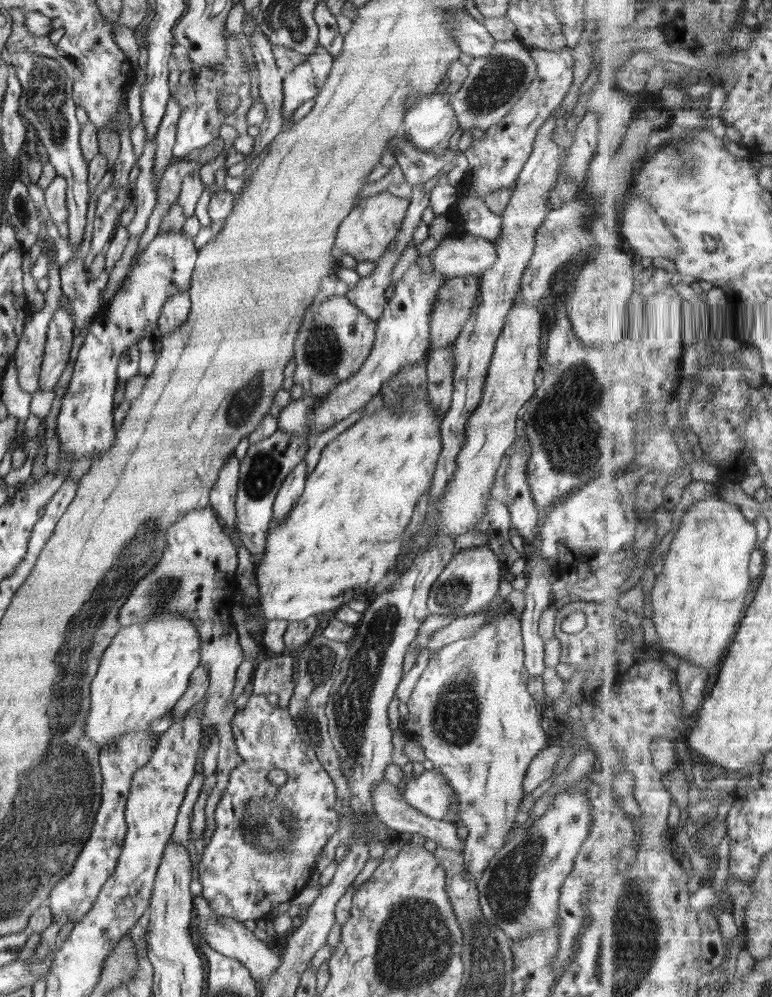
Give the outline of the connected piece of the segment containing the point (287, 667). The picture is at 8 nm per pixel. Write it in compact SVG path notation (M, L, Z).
M295 653L286 654L282 658L274 657L260 661L251 674L252 695L267 696L276 693L279 696L277 708L286 709L296 688L296 666Z

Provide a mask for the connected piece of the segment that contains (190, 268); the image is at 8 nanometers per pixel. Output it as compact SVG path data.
M157 233L154 240L134 256L122 286L110 305L102 310L89 326L88 336L75 361L74 373L63 396L57 418L56 436L64 457L72 462L80 458L96 461L107 454L116 441L114 426L114 392L118 386L117 367L120 356L139 338L152 336L159 326L162 306L168 297L188 291L197 261L197 249L192 238L177 233Z

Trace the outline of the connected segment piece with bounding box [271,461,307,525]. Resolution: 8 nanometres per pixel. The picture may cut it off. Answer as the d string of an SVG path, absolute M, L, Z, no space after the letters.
M306 461L296 465L284 478L284 482L274 500L274 506L272 506L271 524L278 525L278 521L284 515L288 515L288 511L294 509L296 501L305 489L306 478Z

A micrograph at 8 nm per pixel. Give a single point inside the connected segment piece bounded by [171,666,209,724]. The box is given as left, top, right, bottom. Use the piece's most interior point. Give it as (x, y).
(198, 684)

